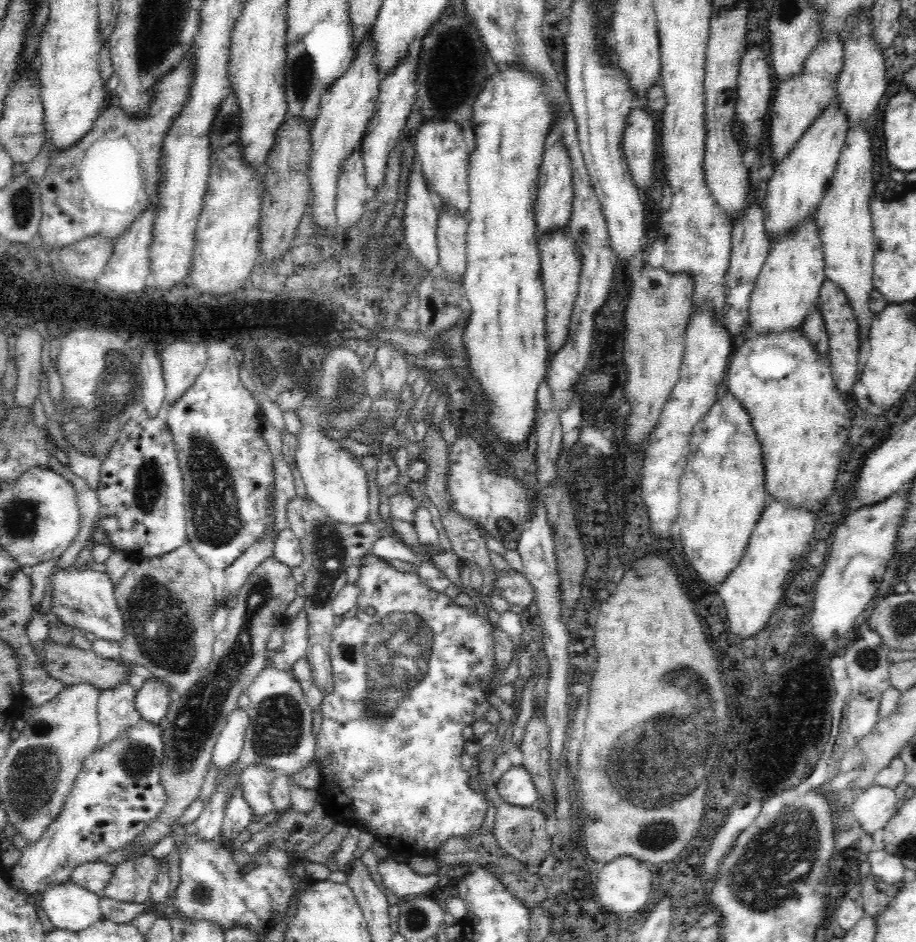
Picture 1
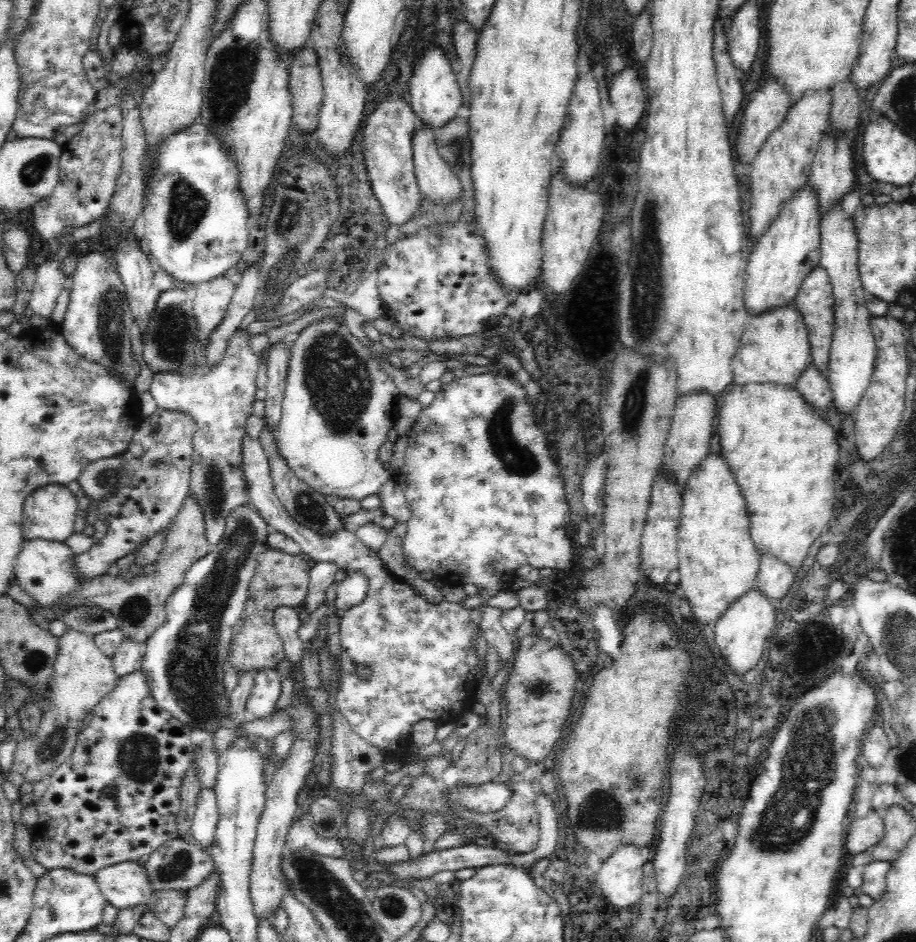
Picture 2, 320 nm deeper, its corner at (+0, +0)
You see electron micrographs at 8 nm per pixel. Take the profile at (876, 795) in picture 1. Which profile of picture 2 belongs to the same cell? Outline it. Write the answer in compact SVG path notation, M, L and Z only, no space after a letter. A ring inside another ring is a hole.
M874 811L857 815L846 827L845 854L860 854L876 846L884 836L882 819Z

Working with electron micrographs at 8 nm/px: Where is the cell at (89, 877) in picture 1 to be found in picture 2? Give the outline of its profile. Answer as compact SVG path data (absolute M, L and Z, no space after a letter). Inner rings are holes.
M144 860L126 861L101 868L93 874L101 893L114 909L147 906L156 892L152 888Z

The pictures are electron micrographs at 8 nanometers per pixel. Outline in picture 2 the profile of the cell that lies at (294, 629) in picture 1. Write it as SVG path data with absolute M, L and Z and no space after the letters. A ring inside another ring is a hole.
M320 562L311 567L308 592L303 602L307 612L314 612L320 604L325 602L326 588L334 582L338 570L338 565L332 562Z

